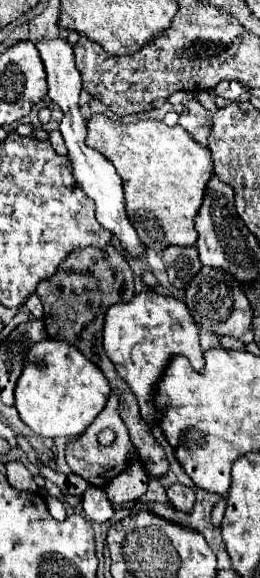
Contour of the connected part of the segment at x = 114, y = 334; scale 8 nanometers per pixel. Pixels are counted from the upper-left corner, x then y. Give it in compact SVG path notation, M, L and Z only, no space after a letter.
M153 291L137 293L131 301L117 303L107 309L103 323L103 349L115 363L117 373L137 395L143 419L146 421L146 417L151 417L151 423L157 421L151 393L169 359L173 355L185 355L197 371L205 365L203 351L199 347L199 329L189 315L187 305L171 295L157 295Z

